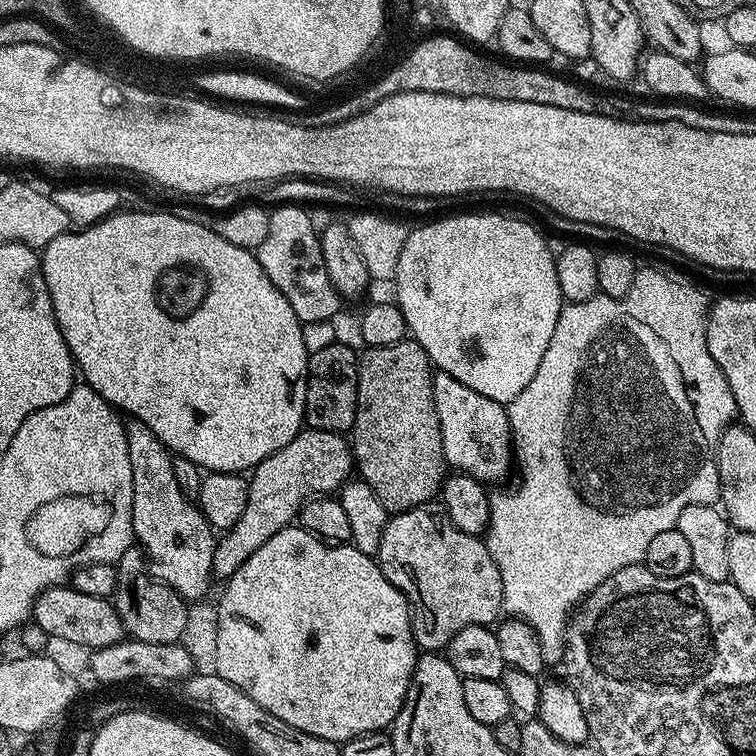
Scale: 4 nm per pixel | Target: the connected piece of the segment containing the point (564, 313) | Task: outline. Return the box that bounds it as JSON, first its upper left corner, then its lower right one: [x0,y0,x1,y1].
[486,267,737,662]

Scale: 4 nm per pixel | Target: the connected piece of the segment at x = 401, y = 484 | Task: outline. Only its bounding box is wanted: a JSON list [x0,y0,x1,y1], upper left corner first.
[350,338,446,514]

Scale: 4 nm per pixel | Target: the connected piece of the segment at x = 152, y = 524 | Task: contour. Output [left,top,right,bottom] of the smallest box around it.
[124,419,217,602]

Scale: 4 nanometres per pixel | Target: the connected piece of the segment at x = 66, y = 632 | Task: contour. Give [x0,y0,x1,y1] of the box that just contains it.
[31,586,126,650]

